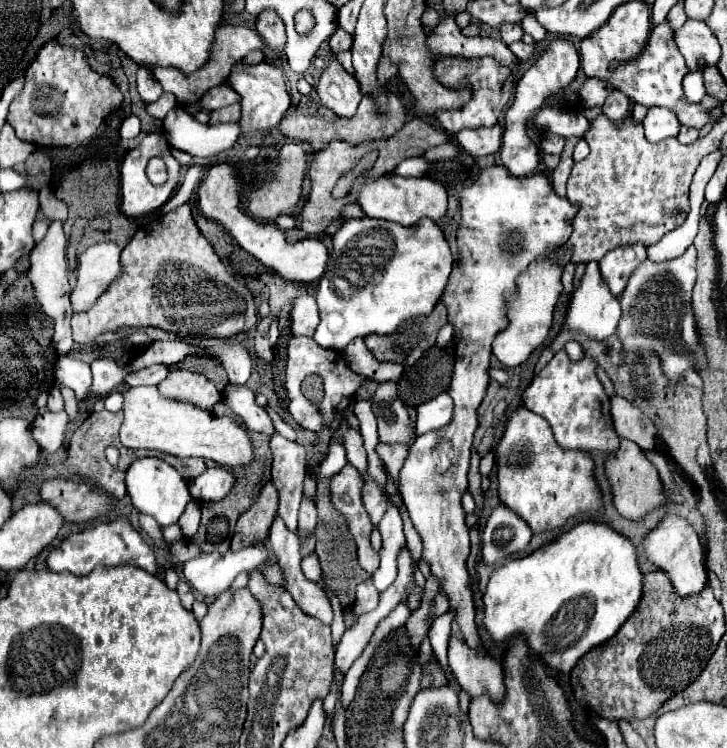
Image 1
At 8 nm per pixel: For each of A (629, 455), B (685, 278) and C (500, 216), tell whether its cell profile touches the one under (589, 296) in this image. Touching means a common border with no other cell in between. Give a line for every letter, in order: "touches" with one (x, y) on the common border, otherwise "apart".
A: apart
B: touches (620, 314)
C: apart

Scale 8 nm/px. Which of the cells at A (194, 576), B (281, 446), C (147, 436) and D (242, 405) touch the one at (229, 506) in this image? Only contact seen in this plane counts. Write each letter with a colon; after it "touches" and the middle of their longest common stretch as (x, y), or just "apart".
A: touches (216, 552)
B: touches (271, 457)
C: touches (253, 458)
D: touches (261, 432)

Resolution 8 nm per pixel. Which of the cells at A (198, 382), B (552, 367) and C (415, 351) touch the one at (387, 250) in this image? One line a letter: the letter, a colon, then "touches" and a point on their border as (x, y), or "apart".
A: apart
B: apart
C: touches (403, 322)

